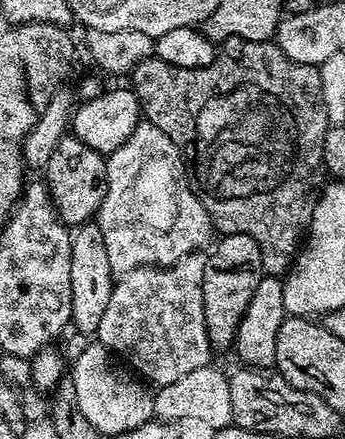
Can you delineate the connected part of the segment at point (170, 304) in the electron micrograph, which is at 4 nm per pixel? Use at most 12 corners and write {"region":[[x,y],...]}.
{"region":[[204,258],[113,285],[95,337],[156,388],[209,365]]}

